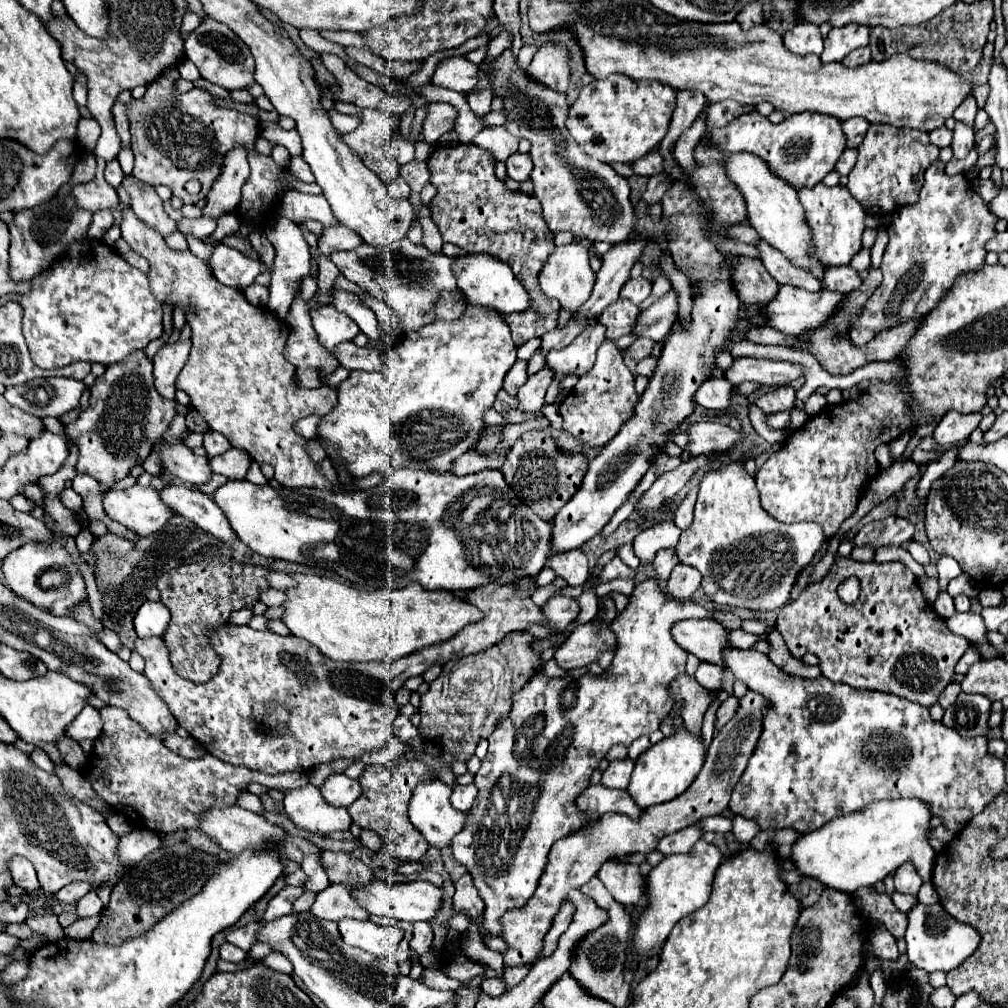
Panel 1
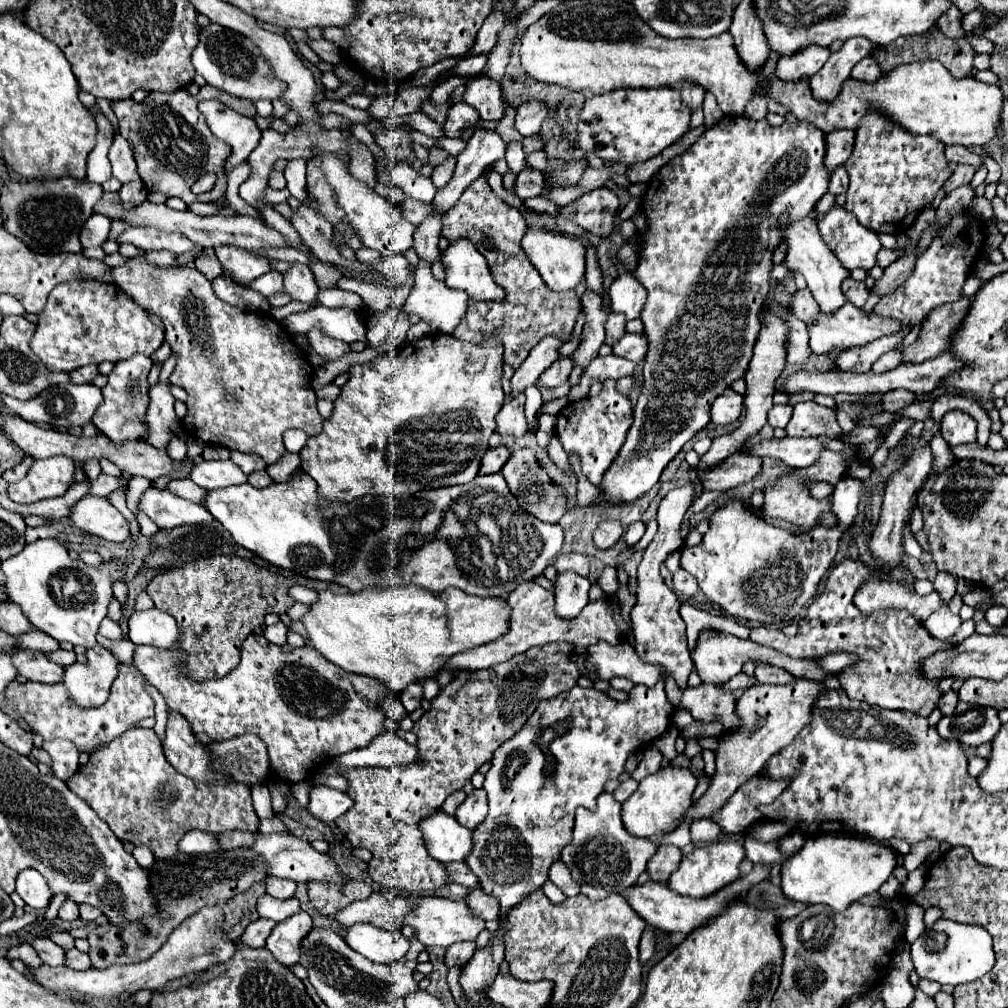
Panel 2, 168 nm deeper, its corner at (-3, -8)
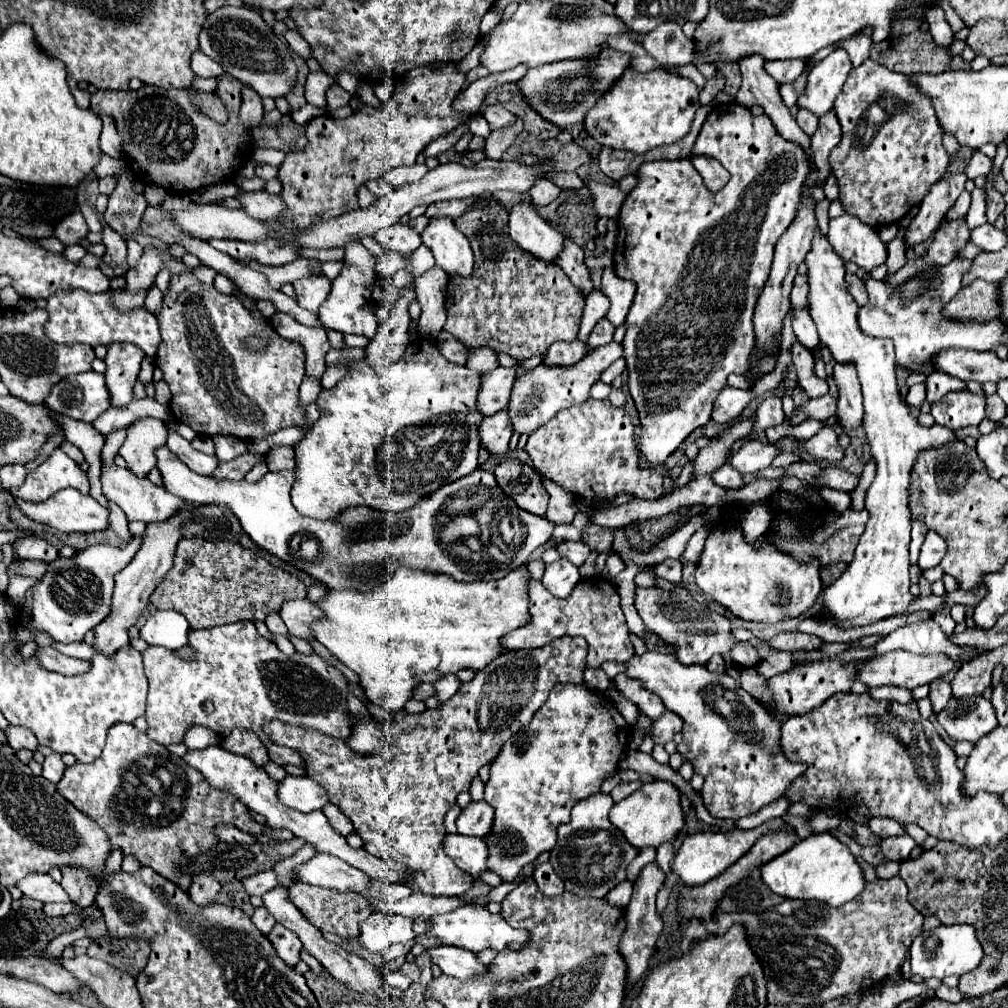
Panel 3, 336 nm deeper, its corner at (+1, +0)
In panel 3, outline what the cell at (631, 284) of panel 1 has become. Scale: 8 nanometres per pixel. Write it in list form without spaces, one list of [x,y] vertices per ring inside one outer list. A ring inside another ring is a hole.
[[[605,267],[603,269],[603,283],[601,283],[601,293],[611,301],[607,319],[609,323],[613,323],[613,327],[623,325],[629,307],[633,303],[633,293],[635,293],[635,285],[631,281],[619,279],[615,275],[613,267]]]

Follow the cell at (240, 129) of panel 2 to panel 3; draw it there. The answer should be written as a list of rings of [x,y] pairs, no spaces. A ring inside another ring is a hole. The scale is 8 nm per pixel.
[[[243,85],[241,89],[243,95],[243,103],[241,103],[241,111],[239,111],[239,119],[241,123],[249,129],[249,127],[257,127],[263,119],[263,105],[261,105],[261,97],[257,93],[253,93],[253,89],[249,89],[247,85]]]

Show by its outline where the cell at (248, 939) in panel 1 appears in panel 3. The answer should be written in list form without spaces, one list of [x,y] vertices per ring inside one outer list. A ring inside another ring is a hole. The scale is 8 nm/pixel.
[[[265,907],[255,909],[251,921],[253,921],[253,925],[255,925],[263,935],[267,935],[267,933],[273,929],[273,925],[275,925],[275,919],[269,915],[269,911],[267,911]]]

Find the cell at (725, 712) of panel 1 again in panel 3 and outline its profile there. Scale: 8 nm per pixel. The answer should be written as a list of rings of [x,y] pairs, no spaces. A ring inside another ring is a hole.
[[[665,711],[659,719],[655,719],[655,721],[651,723],[649,735],[651,735],[651,739],[653,739],[657,745],[665,745],[665,743],[669,743],[669,741],[673,739],[675,733],[681,731],[681,727],[683,727],[681,717],[675,715],[675,713],[671,713],[671,711]]]

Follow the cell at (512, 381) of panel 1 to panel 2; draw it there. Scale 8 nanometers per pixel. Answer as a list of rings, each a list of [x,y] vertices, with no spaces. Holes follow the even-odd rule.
[[[519,393],[511,401],[507,401],[499,415],[497,415],[497,431],[501,435],[509,433],[519,437],[527,431],[527,419],[525,419],[525,393]]]

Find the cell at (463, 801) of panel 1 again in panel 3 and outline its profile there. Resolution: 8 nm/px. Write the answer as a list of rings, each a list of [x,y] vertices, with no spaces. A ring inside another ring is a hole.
[[[471,801],[469,807],[461,811],[457,819],[457,829],[459,833],[473,837],[489,835],[489,829],[493,829],[493,809],[485,801]]]

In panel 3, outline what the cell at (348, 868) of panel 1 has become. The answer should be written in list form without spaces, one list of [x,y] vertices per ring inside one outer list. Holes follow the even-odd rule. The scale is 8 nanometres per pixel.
[[[293,883],[289,887],[289,897],[293,905],[309,919],[317,929],[339,935],[341,939],[359,937],[359,923],[371,915],[371,907],[357,893],[339,893],[323,887],[313,887],[307,883]]]

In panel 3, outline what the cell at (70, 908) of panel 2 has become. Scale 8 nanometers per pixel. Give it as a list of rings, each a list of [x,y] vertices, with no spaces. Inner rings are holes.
[[[45,903],[43,911],[49,917],[59,917],[59,915],[69,915],[73,911],[73,905],[71,903]]]

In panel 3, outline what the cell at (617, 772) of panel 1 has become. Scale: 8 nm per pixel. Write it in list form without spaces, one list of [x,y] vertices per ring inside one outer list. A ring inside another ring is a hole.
[[[631,781],[631,783],[621,783],[621,785],[617,785],[613,791],[611,791],[611,797],[613,797],[613,801],[615,803],[619,803],[619,801],[623,801],[625,797],[629,797],[631,793],[635,793],[639,787],[641,787],[643,783],[641,781]]]

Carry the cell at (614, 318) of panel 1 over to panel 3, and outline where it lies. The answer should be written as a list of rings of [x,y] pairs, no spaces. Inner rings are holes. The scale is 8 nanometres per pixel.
[[[601,319],[601,321],[593,327],[593,331],[591,331],[589,339],[587,339],[587,345],[589,345],[591,349],[601,347],[601,345],[607,345],[607,343],[611,343],[613,333],[615,333],[615,327],[613,327],[607,319]]]

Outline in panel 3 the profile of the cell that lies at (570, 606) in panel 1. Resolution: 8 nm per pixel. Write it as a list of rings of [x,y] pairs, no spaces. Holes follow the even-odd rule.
[[[559,559],[551,565],[547,565],[545,575],[541,579],[545,589],[559,599],[569,597],[569,593],[577,585],[577,581],[579,581],[579,569],[567,559]]]

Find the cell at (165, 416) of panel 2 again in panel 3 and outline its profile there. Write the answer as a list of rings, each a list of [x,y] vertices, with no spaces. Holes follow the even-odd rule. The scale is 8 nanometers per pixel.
[[[151,417],[139,419],[129,427],[127,439],[121,445],[119,455],[125,459],[127,469],[131,473],[145,479],[157,463],[153,451],[165,445],[165,439],[167,439],[167,427],[163,421]]]

